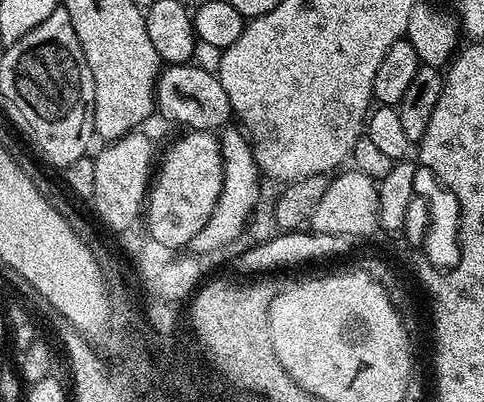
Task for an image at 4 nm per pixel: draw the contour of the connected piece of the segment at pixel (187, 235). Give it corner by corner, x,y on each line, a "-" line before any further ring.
187,131
182,135
186,136
180,137
167,150
163,160
161,157
144,208
144,219
150,236
162,246
189,245
191,236
208,222
221,194
222,158
219,137
214,132

